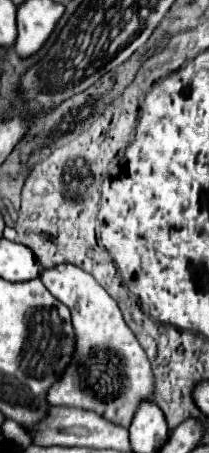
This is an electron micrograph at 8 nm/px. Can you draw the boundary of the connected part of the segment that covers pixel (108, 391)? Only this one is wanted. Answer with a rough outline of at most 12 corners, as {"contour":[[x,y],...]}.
{"contour":[[70,263],[42,269],[74,357],[50,405],[128,429],[154,373],[116,301]]}

